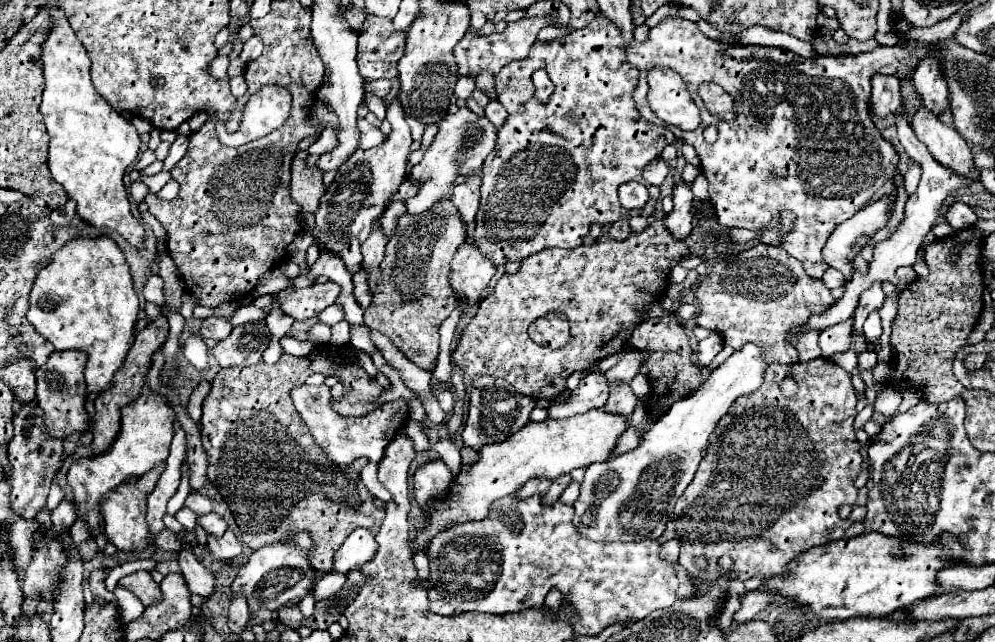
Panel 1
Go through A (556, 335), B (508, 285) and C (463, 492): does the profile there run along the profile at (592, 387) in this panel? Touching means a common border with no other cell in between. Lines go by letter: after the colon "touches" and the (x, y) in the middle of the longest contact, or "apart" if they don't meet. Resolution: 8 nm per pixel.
A: apart
B: touches (609, 355)
C: touches (576, 414)

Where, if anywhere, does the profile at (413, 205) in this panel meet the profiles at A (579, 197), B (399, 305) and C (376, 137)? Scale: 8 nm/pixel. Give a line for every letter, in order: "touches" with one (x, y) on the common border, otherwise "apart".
A: touches (492, 150)
B: touches (428, 208)
C: apart

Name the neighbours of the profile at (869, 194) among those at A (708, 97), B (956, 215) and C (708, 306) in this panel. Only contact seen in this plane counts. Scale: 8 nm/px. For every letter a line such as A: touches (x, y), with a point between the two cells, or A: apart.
A: touches (725, 92)
B: apart
C: touches (794, 257)

